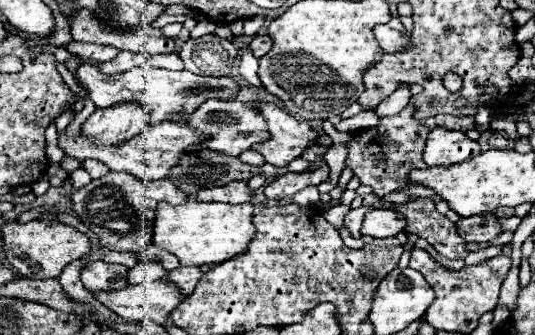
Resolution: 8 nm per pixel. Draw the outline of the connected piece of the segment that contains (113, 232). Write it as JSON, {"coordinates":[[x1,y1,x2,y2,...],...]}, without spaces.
{"coordinates":[[109,172,97,180,91,180,85,188,79,188,71,198,73,210,77,212,81,222,99,236,99,246,105,250,115,250,115,252,141,252,143,248,147,248,153,242,155,210,157,210,157,204,163,200,177,206,177,204,183,204,187,200,187,196,181,190,177,190,177,186,171,180,137,182,133,176,129,176,125,172]]}

